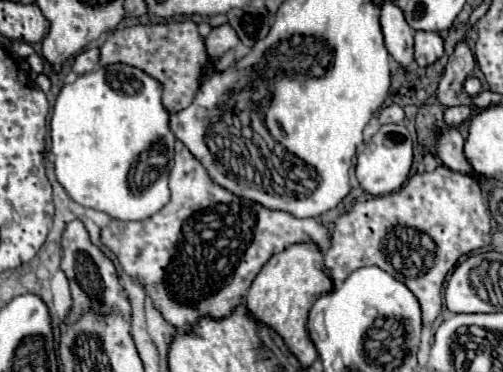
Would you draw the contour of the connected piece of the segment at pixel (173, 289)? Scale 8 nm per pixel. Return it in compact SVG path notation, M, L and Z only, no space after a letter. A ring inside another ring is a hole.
M176 142L174 148L170 192L170 202L162 210L158 210L158 214L142 222L112 220L106 228L100 230L100 240L116 254L122 272L146 290L146 294L152 298L154 308L164 316L164 320L184 334L190 334L202 318L228 318L236 310L236 306L242 304L252 280L262 270L262 266L286 246L312 242L318 246L320 252L326 252L330 248L332 234L320 218L294 218L284 210L270 210L258 202L228 192L224 186L216 184L210 178L202 162L196 160L190 150L182 146L182 142Z

